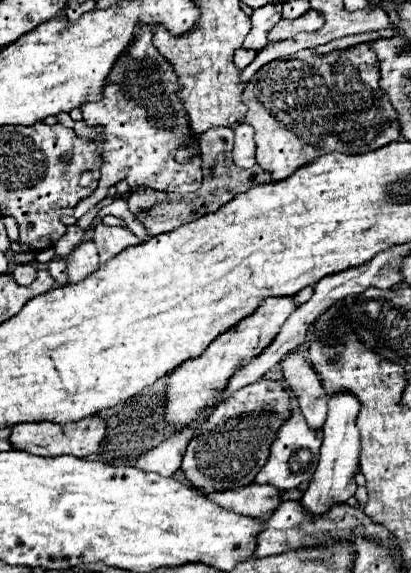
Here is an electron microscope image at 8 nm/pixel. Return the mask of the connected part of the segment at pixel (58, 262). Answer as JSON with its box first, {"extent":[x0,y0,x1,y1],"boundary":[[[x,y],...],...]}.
{"extent":[49,258,69,286],"boundary":[[[53,258],[49,262],[49,274],[53,276],[53,280],[57,282],[57,286],[65,286],[69,284],[69,278],[67,278],[67,264],[63,258]]]}

